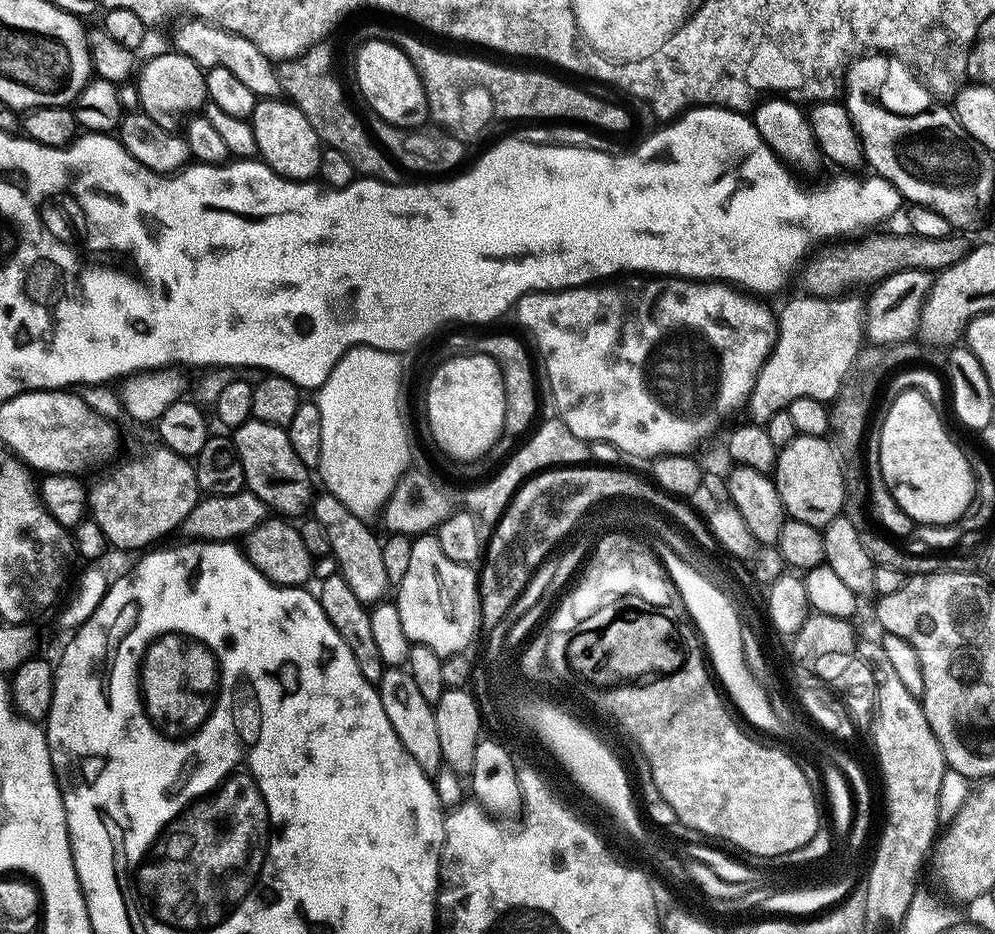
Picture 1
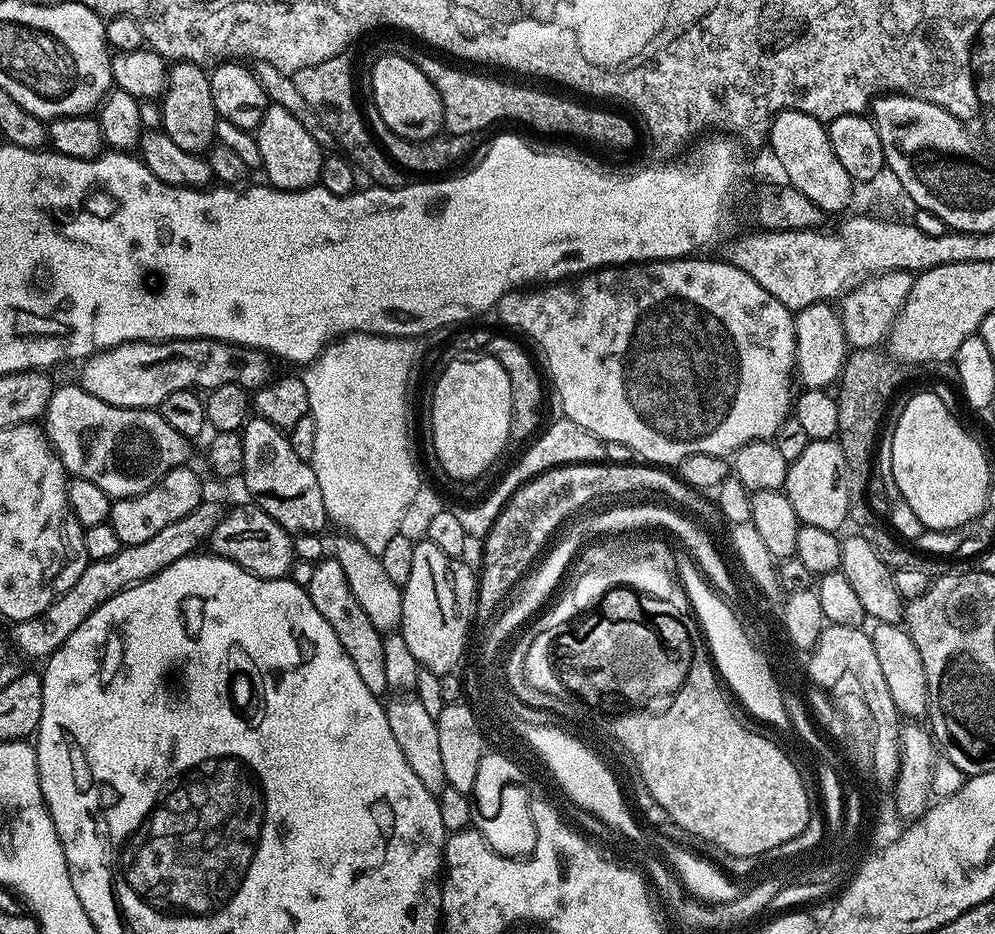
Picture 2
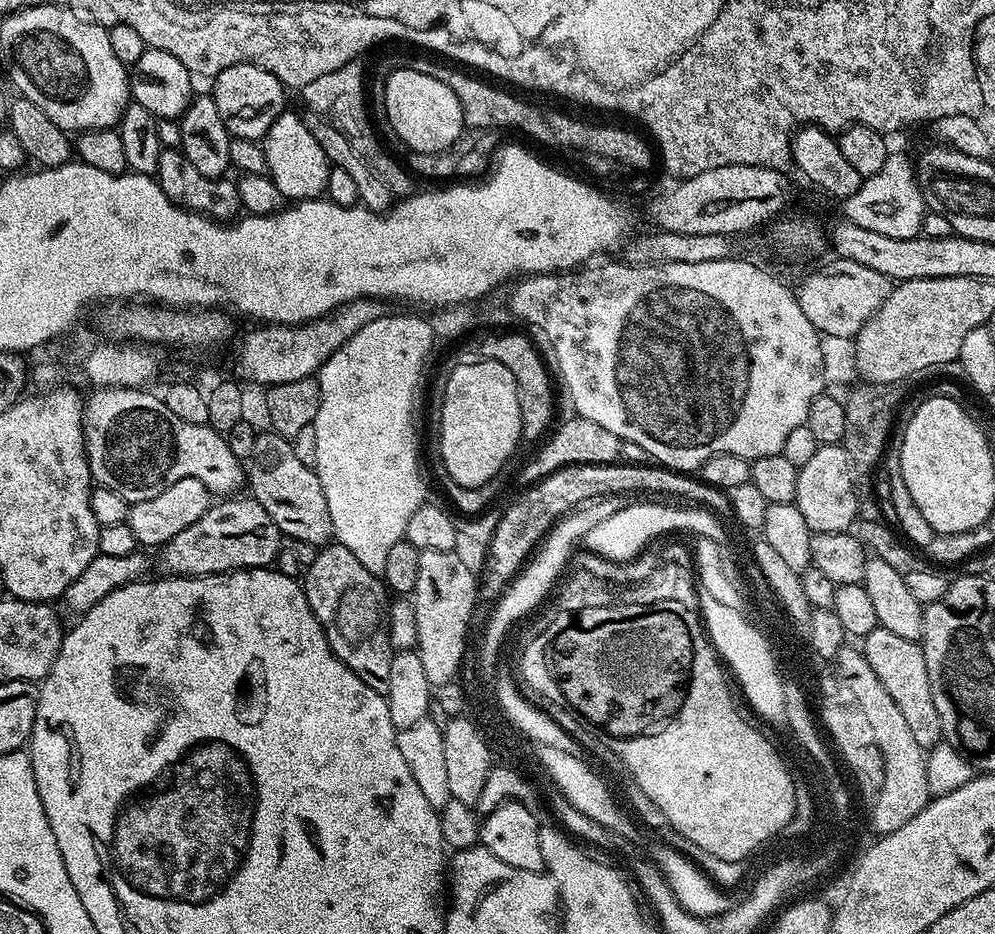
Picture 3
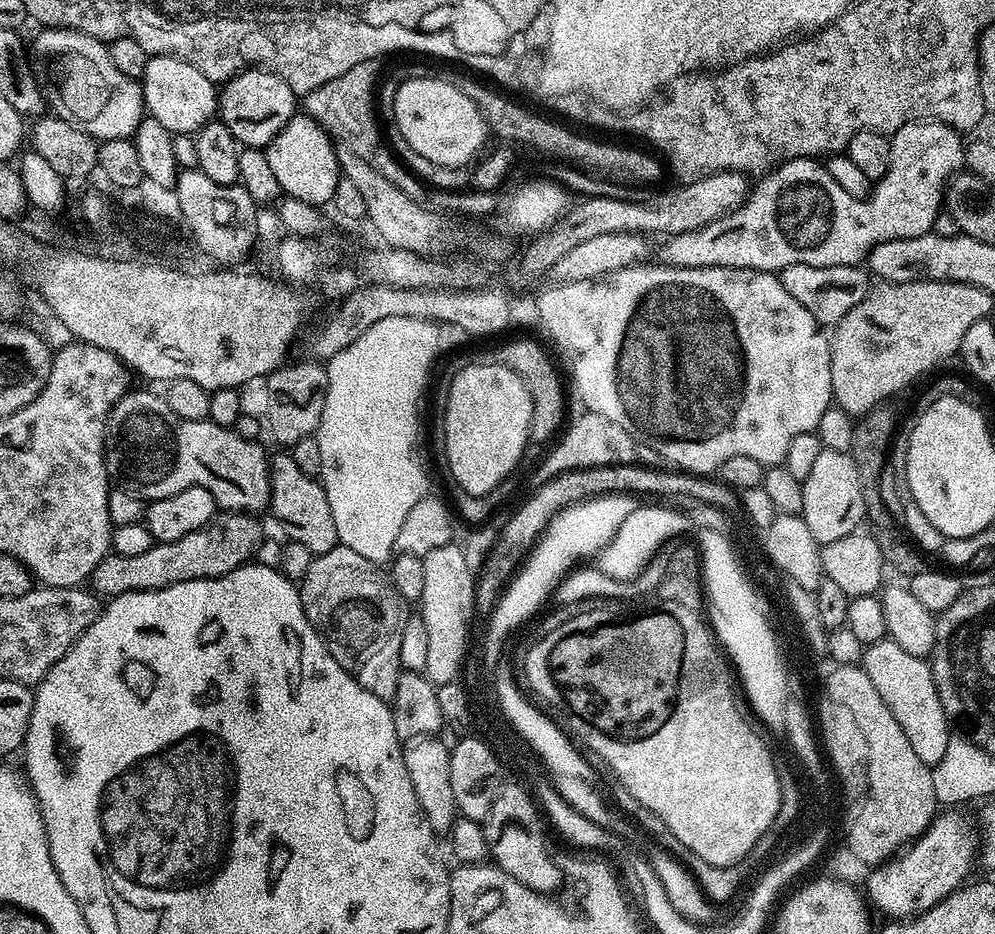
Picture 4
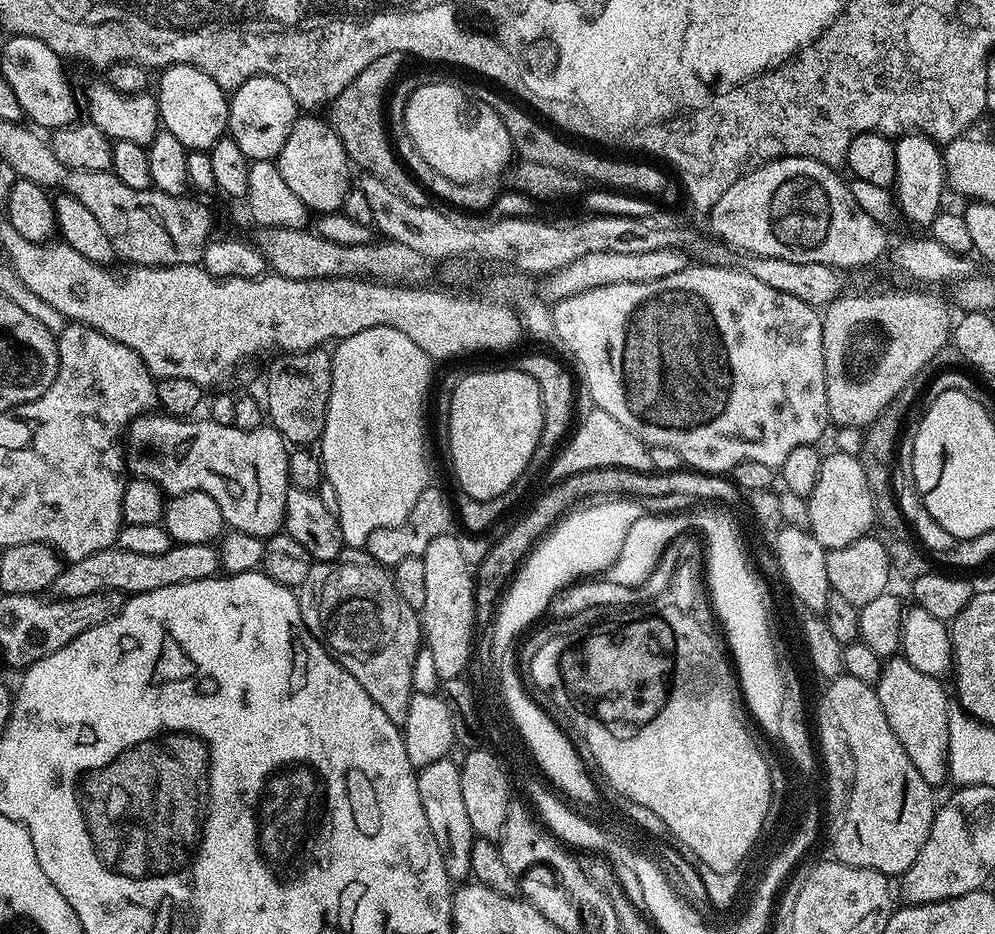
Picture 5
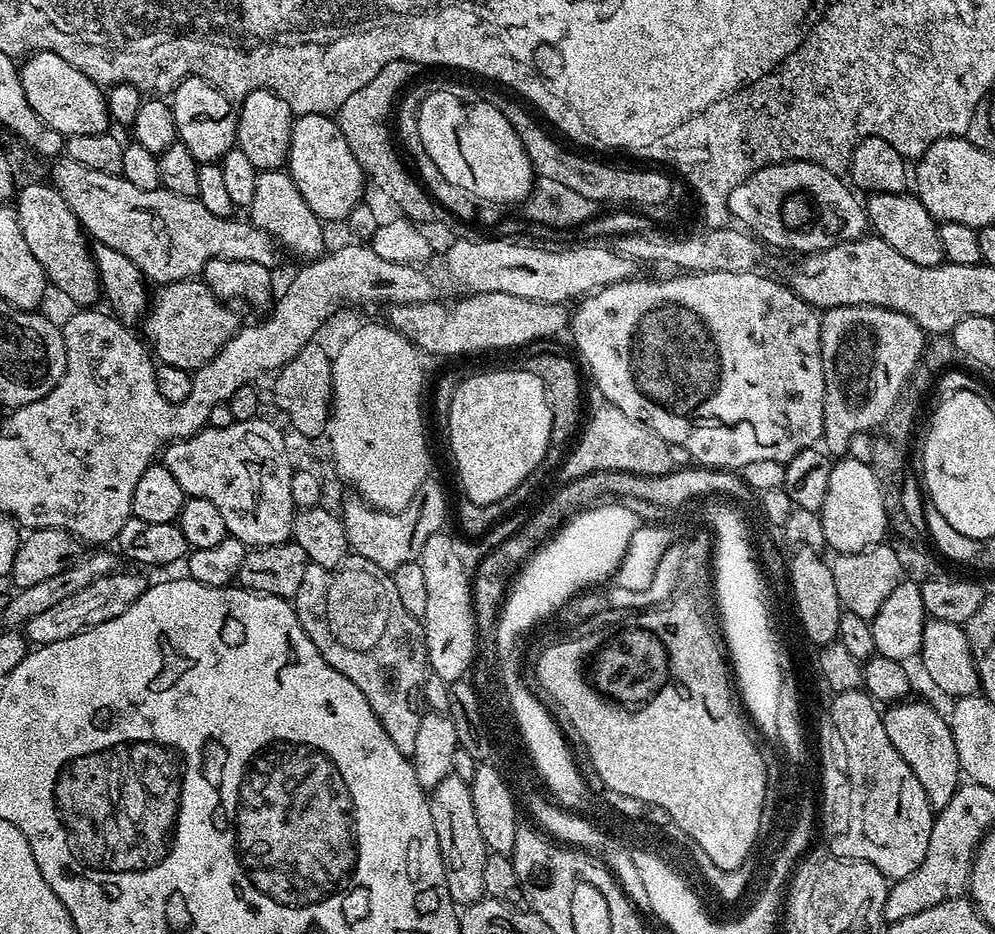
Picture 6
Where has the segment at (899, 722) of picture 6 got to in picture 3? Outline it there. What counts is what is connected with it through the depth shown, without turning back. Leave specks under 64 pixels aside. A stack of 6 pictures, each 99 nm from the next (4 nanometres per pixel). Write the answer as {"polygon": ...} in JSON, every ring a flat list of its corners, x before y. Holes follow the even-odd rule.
{"polygon":[[877,626,874,630,870,630,868,636,863,637,862,651,866,662,870,662,870,670,878,674,878,682,882,682,886,694,890,694,890,698,894,701,894,706,902,710,902,719,906,721,914,742,918,742,918,746,925,750,930,750,934,745,941,743,942,722,938,722,938,709,934,707,934,697,930,695,930,677,926,674,926,658,919,643,910,638,901,638,891,630]]}

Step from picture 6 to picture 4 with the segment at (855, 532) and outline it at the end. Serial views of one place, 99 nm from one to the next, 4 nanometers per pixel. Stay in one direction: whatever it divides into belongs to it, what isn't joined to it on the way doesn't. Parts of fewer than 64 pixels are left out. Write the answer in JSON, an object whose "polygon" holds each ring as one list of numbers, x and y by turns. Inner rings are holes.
{"polygon":[[821,448,818,459,814,461,814,467,802,483,804,489,800,515,804,517,810,534,814,534,821,546,838,542,838,538,846,538,846,534,857,531,865,523,860,475,851,452]]}

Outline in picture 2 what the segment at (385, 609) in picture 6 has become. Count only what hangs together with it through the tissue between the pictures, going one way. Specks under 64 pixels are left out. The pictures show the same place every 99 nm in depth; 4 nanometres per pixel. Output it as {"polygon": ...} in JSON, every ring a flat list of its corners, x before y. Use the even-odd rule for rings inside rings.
{"polygon":[[335,558,319,561,313,576,310,577,306,591,310,602,314,602,314,610,318,610,318,614,322,614,322,618,330,622,330,630,338,634,338,642,342,642,342,650,350,654,350,662,354,662,354,670,358,670,362,683,370,689,370,694,383,697,389,691,386,670,382,667,384,636,375,628,374,623,370,622,366,611,362,610,358,599,351,593,346,574,343,573,339,562]]}

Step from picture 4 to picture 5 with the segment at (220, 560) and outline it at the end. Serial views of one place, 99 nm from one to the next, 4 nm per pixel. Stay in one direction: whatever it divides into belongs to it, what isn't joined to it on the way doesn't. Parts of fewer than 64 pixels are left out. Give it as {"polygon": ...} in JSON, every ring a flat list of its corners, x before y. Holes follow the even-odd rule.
{"polygon":[[173,543,166,554,130,554,130,550,122,550,113,546,106,550,98,550,98,554,90,554,90,558,71,561,61,567,58,578,54,578,50,592,53,597,62,600,86,598,86,594,99,592,123,592,135,594,162,590,162,586,178,586,186,582,211,580,220,568,220,557,212,544,178,544]]}

